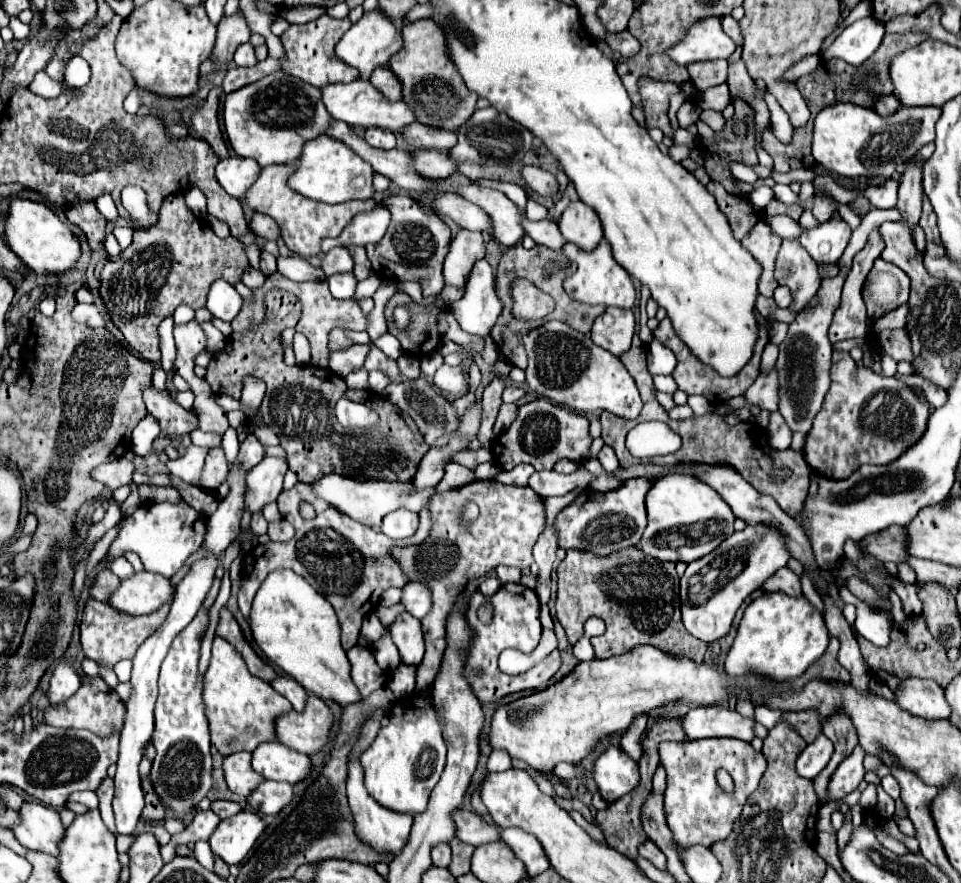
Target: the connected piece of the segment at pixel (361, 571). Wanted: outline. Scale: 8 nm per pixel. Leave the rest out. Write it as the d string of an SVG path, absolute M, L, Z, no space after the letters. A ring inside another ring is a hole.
M297 483L291 491L283 491L277 497L279 511L285 521L289 521L295 527L295 535L289 541L267 541L265 545L257 545L251 551L243 555L243 579L239 589L239 609L243 617L249 617L251 601L259 589L259 585L265 581L265 577L275 569L293 569L303 579L309 581L309 585L315 587L317 593L321 593L335 609L341 625L341 643L343 649L351 649L357 643L361 621L371 609L379 605L379 597L389 587L403 587L405 573L401 573L401 567L387 555L391 547L407 547L407 545L419 545L425 541L431 529L429 511L427 505L419 513L421 523L413 537L409 539L389 539L383 533L373 531L371 527L365 527L357 521L353 521L349 515L341 513L333 505L329 505L325 499L317 497L313 487L307 483ZM309 501L317 517L313 521L307 521L299 515L299 503Z

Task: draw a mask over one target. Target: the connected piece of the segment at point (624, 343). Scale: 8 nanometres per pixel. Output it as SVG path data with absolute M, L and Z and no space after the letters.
M607 307L591 327L591 339L599 347L621 355L631 347L631 337L635 333L635 317L631 309Z

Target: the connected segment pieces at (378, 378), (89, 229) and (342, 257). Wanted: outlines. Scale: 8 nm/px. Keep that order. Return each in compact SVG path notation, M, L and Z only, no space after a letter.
M371 371L369 373L369 389L375 393L381 393L387 387L387 377L381 371Z
M79 201L77 205L71 205L67 209L67 219L85 231L91 249L97 249L99 245L103 245L105 217L99 213L95 201Z
M331 249L329 253L323 255L321 269L327 277L335 273L351 273L353 271L353 259L347 249Z

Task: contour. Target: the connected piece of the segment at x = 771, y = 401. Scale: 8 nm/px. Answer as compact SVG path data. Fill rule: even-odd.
M775 369L767 375L759 375L755 379L755 383L745 391L745 399L749 405L757 405L759 409L765 411L777 411L777 401L779 401L779 393L777 393L779 385L777 385L777 373Z

